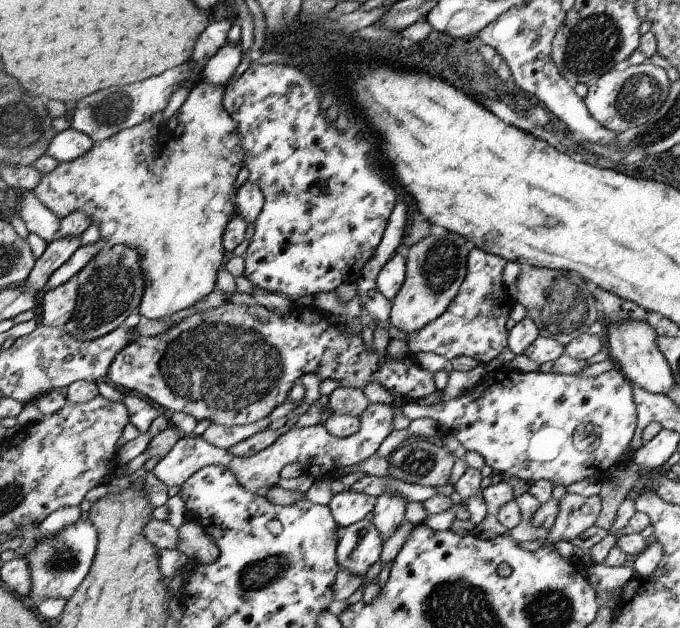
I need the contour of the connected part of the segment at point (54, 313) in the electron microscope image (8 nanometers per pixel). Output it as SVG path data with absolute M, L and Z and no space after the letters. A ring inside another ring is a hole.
M78 275L49 290L42 298L42 325L45 327L63 326L72 318L79 298Z

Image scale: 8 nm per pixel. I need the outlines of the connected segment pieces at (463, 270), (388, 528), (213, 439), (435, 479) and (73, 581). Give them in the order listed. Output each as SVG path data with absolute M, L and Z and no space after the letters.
M437 230L409 248L406 280L400 292L391 300L389 317L396 328L410 334L418 332L448 308L467 273L471 250L466 247L466 241L466 238L452 231Z
M380 495L375 502L374 510L369 515L374 528L380 533L383 544L388 541L404 522L407 504L398 495Z
M266 417L249 425L236 425L235 427L225 427L212 423L201 437L214 446L227 449L250 438L253 434L263 431L269 424Z
M420 438L411 439L391 455L391 476L422 486L447 484L455 462L455 456L438 440Z
M82 519L54 536L35 540L24 557L31 570L32 586L28 600L32 606L35 607L44 599L70 599L82 586L84 577L90 570L97 544L97 530L90 521L84 522Z

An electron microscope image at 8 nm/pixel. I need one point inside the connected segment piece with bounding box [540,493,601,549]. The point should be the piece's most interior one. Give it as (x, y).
(577, 513)

